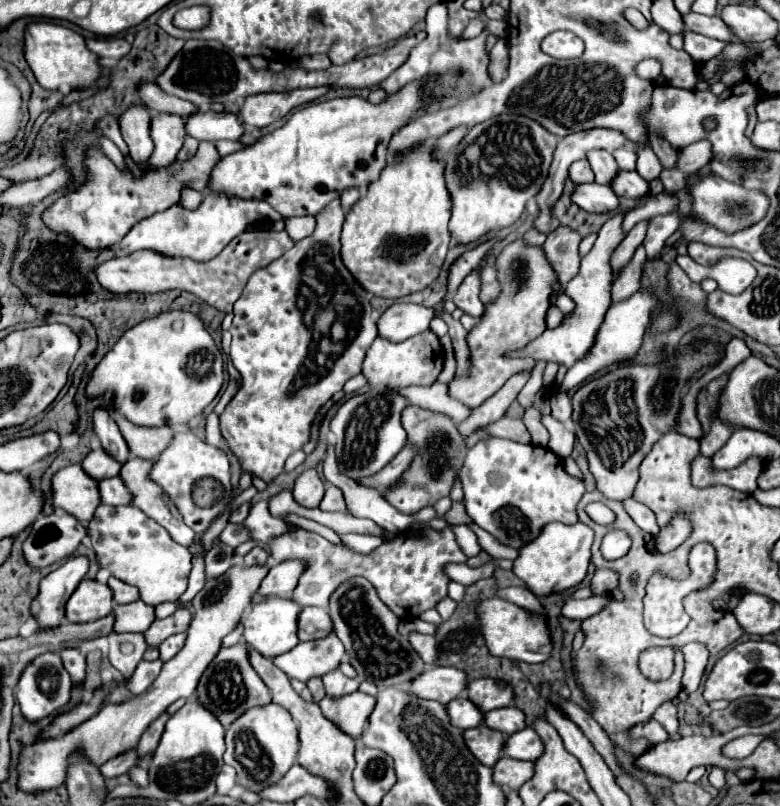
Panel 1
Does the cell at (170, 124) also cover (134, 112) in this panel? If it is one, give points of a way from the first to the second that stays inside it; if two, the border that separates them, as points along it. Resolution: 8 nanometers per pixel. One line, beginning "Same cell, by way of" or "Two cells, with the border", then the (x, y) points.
Two cells, with the border (138, 163), (147, 161), (148, 157), (152, 155), (153, 141), (152, 138), (149, 136), (149, 124), (151, 121), (152, 113)

